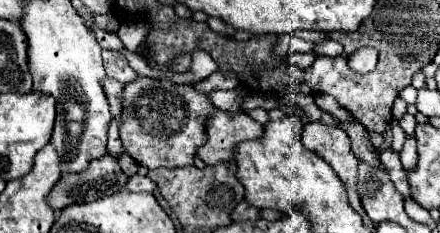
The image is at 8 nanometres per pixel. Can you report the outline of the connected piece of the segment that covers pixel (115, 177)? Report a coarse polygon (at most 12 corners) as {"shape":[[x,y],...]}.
{"shape":[[104,155],[62,177],[48,203],[64,209],[122,191],[128,175]]}

